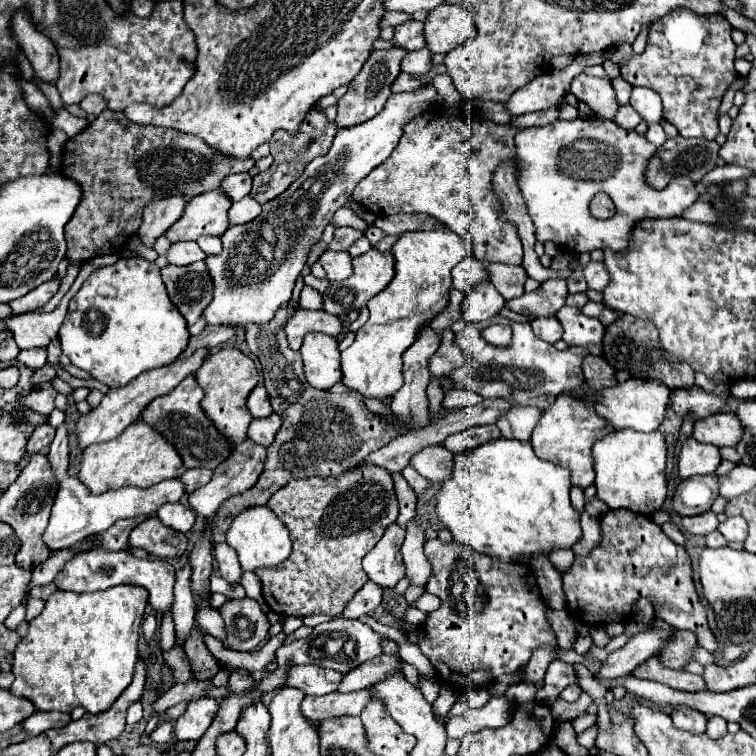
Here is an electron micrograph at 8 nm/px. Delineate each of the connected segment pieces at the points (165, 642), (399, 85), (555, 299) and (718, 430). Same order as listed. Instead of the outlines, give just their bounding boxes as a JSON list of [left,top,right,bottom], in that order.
[[159,609,175,652],[392,73,422,93],[506,279,568,315],[692,413,740,447]]

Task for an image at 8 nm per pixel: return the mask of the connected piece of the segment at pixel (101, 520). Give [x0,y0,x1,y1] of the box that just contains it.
[42,425,186,549]

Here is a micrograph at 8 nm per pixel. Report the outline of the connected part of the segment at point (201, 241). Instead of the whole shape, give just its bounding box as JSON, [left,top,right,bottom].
[196,235,222,255]

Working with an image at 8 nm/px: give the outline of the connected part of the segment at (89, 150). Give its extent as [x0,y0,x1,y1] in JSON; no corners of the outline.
[60,109,254,263]

